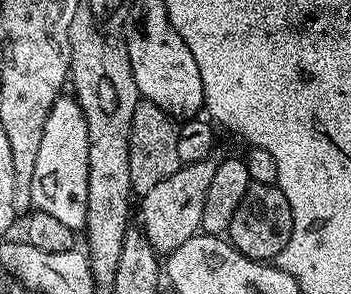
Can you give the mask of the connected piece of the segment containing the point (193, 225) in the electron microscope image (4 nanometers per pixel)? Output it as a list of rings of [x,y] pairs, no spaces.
[[[211,157],[199,163],[188,163],[179,171],[172,173],[165,181],[160,181],[148,193],[141,196],[142,232],[148,237],[148,245],[158,252],[159,256],[171,255],[184,241],[199,234],[204,217],[204,201],[208,197],[208,185],[212,185],[212,176],[215,175],[219,160]]]

